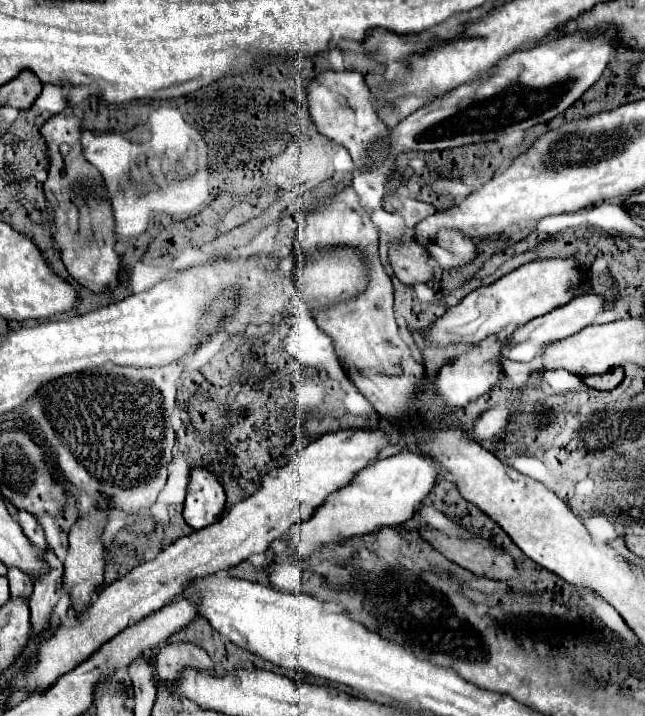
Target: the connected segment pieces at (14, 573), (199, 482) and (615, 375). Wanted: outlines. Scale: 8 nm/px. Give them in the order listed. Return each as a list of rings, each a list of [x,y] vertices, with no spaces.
[[[9,569],[7,573],[9,587],[11,587],[11,599],[29,599],[33,593],[33,581],[31,577],[23,575],[19,569]]]
[[[193,469],[185,499],[185,521],[195,529],[203,529],[221,519],[225,507],[225,491],[217,477],[207,469]]]
[[[615,367],[615,371],[607,371],[603,375],[587,375],[583,377],[583,383],[593,389],[615,389],[623,381],[623,367]]]

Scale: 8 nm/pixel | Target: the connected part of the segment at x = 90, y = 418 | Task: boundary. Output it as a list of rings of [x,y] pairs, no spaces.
[[[181,363],[149,369],[105,365],[91,373],[73,373],[49,381],[27,403],[27,415],[39,423],[65,481],[73,483],[77,489],[85,489],[99,507],[111,505],[115,511],[129,511],[133,515],[131,527],[139,535],[147,535],[155,529],[149,507],[167,481],[167,465],[171,463],[171,451],[175,445],[175,431],[167,419],[167,411],[175,405],[179,377]]]

